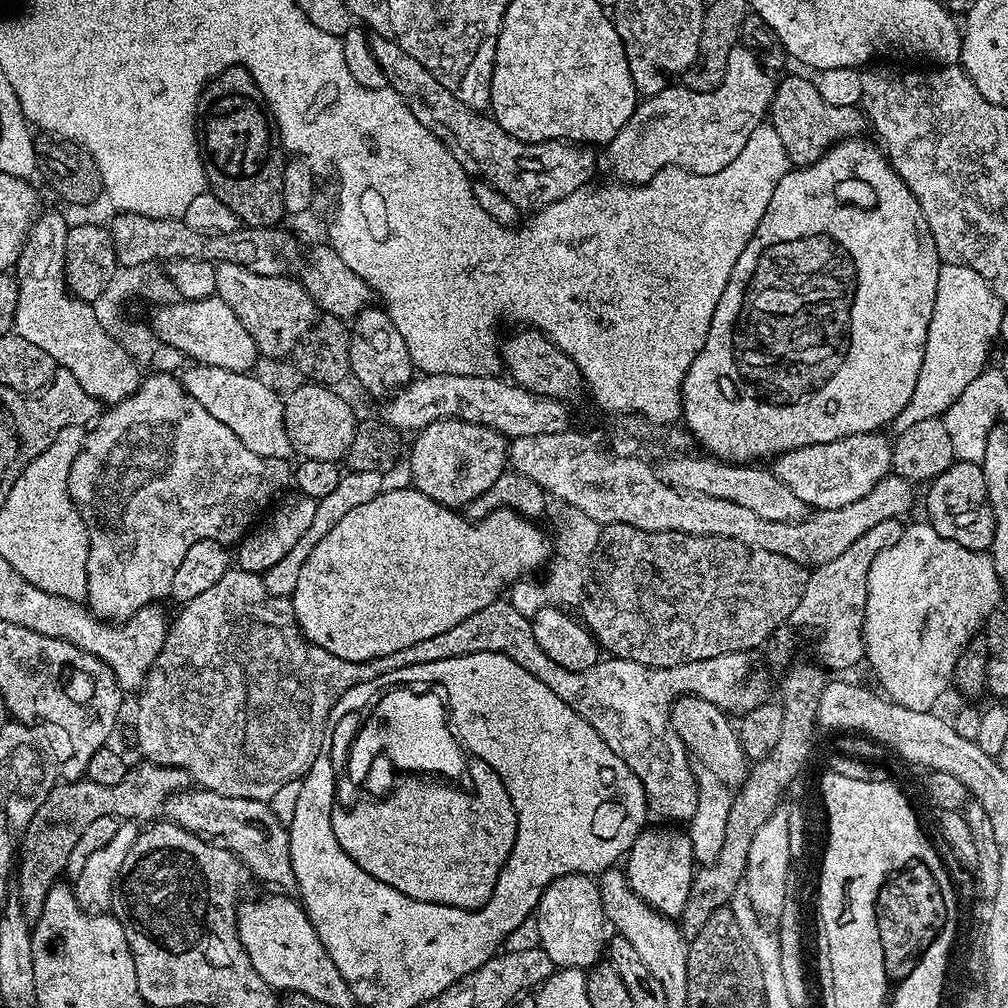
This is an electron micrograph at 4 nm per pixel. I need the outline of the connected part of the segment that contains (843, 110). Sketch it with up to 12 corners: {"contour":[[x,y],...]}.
{"contour":[[788,76],[770,123],[803,166],[859,137],[859,107],[830,106],[809,77]]}

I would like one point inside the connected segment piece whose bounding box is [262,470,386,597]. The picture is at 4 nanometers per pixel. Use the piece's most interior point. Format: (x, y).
(354, 488)

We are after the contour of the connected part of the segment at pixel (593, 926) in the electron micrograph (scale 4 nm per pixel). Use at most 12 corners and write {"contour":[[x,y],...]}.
{"contour":[[575,872],[534,919],[553,967],[586,970],[606,948],[599,883]]}

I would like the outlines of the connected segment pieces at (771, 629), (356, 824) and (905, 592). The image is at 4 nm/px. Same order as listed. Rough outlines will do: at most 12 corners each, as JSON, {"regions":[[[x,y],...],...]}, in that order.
{"regions":[[[605,524],[579,619],[651,668],[748,652],[804,565]],[[493,768],[333,807],[338,846],[410,898],[480,908],[514,846]],[[909,523],[871,562],[863,655],[933,711],[1001,607],[988,552]]]}

